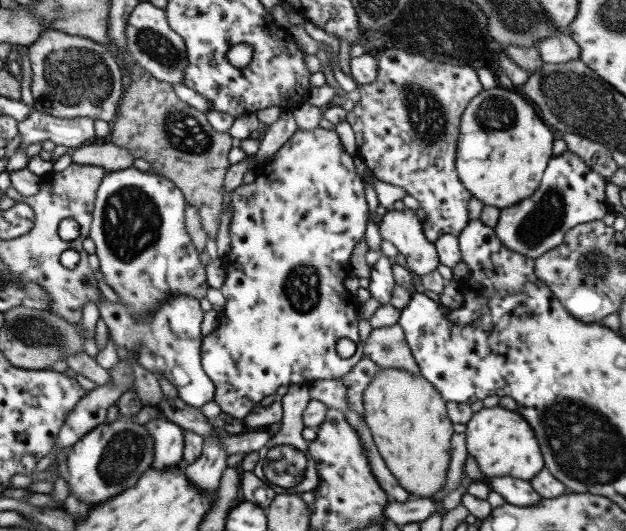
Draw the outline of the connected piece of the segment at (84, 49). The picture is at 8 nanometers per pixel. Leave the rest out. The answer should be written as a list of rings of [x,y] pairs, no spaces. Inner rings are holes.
[[[50,29],[30,46],[28,57],[33,73],[31,91],[36,110],[68,120],[90,117],[94,121],[112,123],[115,119],[125,93],[123,74],[104,44]]]

